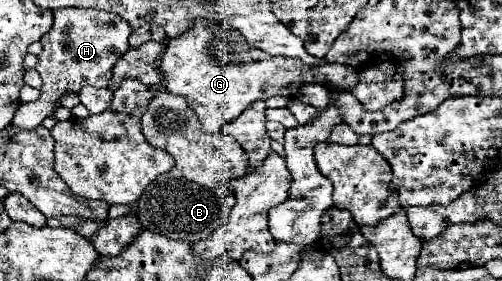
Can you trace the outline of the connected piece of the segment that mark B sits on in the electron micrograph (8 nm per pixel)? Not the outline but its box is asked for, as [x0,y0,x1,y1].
[137,91,249,243]

